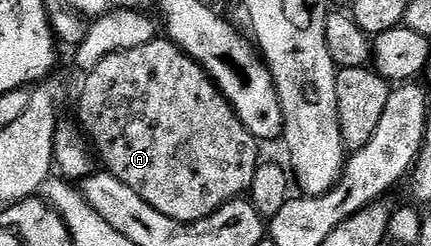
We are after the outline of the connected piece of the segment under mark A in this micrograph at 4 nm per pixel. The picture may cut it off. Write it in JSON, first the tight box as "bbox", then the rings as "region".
{"bbox":[77,37,260,223],"region":[[[159,37],[148,45],[140,45],[140,49],[112,53],[108,57],[104,57],[104,61],[100,61],[100,65],[85,72],[84,79],[86,79],[86,84],[83,85],[82,96],[78,99],[77,122],[87,140],[92,144],[101,166],[116,177],[120,177],[120,181],[124,181],[124,185],[129,185],[135,193],[140,193],[140,197],[144,197],[144,201],[148,201],[148,205],[152,205],[152,209],[160,209],[160,213],[164,213],[164,217],[172,217],[172,221],[195,223],[216,213],[225,203],[231,203],[232,200],[245,196],[249,192],[260,166],[259,140],[254,139],[252,133],[240,121],[240,117],[236,115],[228,100],[222,96],[222,92],[218,90],[214,80],[210,78],[210,74],[191,55],[183,53],[169,39]]]}

